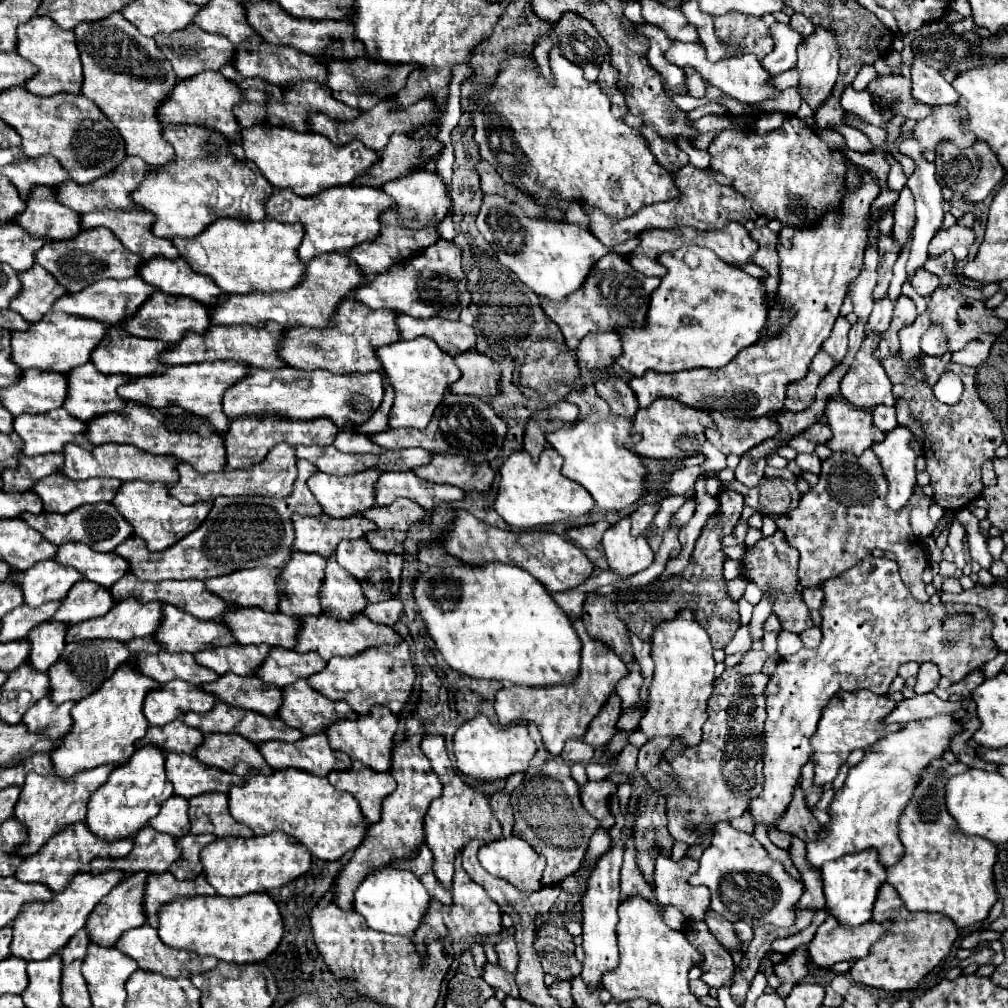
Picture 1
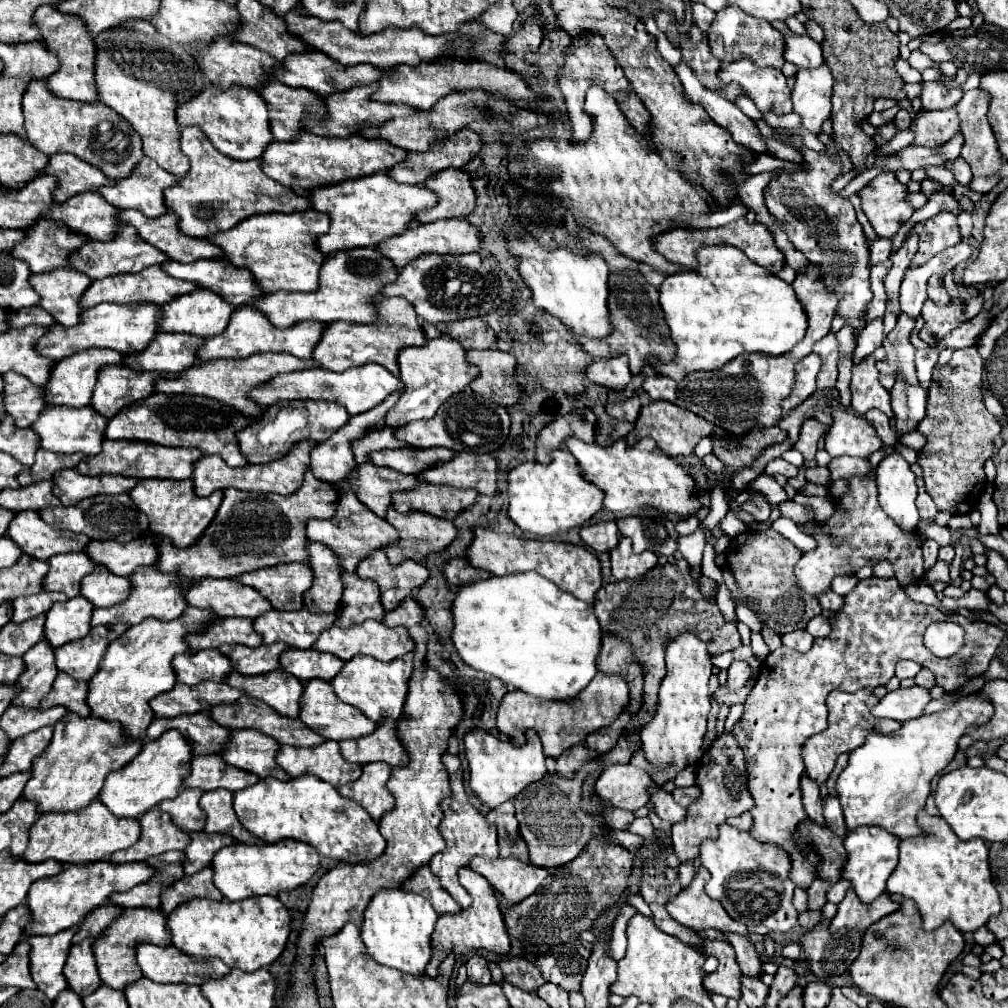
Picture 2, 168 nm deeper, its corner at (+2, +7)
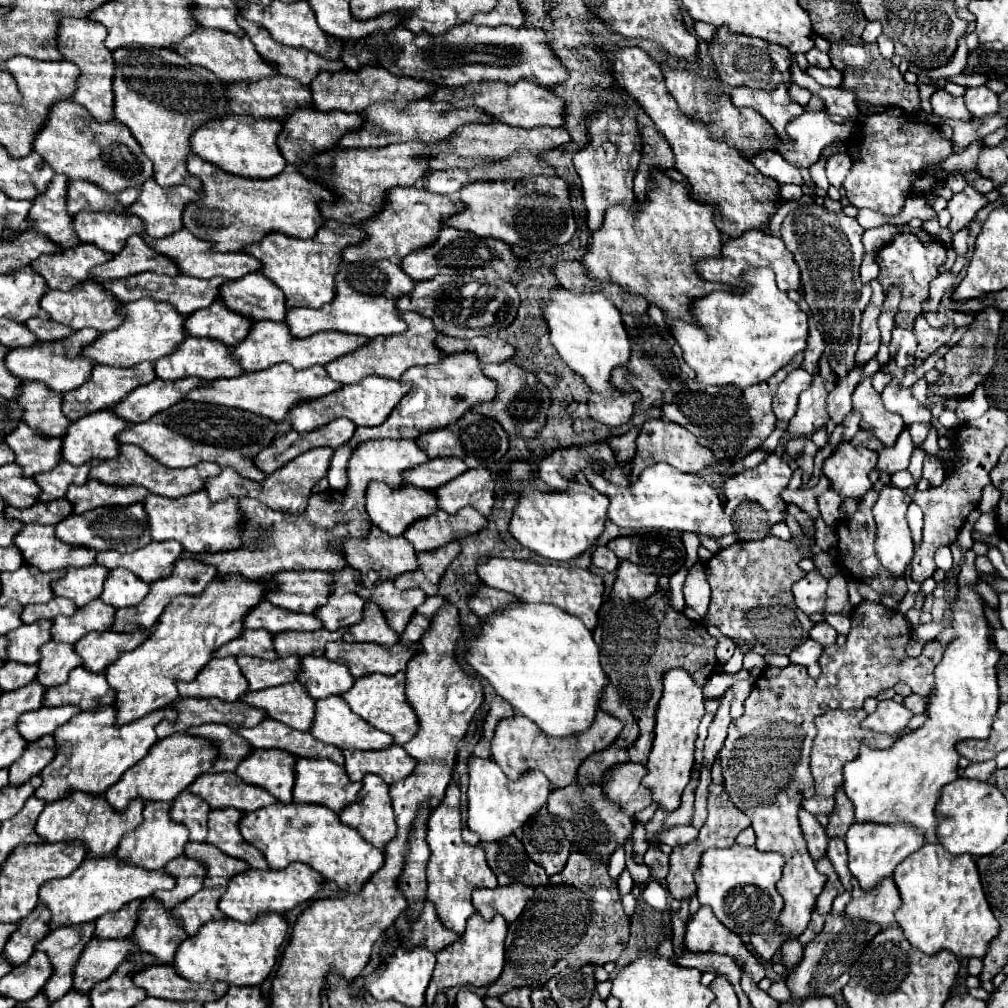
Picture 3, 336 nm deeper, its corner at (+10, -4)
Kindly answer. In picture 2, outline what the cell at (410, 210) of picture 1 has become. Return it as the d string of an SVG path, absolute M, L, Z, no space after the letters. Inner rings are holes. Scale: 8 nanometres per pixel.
M442 169L430 175L424 183L426 189L436 193L438 203L434 207L434 221L446 217L464 217L474 209L474 193L470 177L462 169Z

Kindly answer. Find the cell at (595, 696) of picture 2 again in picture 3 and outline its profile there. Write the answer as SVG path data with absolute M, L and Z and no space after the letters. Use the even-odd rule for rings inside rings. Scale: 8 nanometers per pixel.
M598 710L594 726L578 736L570 738L550 738L534 722L524 716L512 716L498 724L492 740L492 758L504 770L510 780L518 780L526 770L540 770L552 782L554 788L566 788L576 782L576 770L580 764L594 752L606 750L622 732L622 724L616 718L610 718L604 710Z

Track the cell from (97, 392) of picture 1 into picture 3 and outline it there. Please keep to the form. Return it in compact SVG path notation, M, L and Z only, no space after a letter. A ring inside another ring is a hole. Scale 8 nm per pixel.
M190 376L184 380L160 380L140 386L138 390L132 390L122 402L118 402L112 410L118 412L120 418L126 418L132 424L148 422L154 414L168 410L176 402L180 402L190 390L208 386L208 380Z

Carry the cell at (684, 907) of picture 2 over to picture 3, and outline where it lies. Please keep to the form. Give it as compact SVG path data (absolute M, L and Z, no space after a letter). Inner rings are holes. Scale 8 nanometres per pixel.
M702 906L686 924L684 942L690 952L716 952L738 960L742 972L756 984L764 978L764 966L748 952L738 934L732 934L718 918L714 918L714 912L708 906Z

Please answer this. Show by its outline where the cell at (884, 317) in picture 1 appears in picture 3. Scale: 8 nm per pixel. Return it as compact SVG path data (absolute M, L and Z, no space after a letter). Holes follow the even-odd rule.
M856 368L848 374L848 378L844 378L842 382L838 382L838 386L828 394L826 398L826 410L830 420L834 422L834 426L838 426L844 416L852 410L852 392L856 388L856 384L862 378L862 370Z

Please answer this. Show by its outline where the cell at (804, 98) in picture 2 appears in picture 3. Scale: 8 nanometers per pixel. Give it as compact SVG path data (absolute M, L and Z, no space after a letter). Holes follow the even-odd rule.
M804 108L804 114L798 116L794 122L786 126L786 132L792 138L790 150L786 150L786 162L794 164L796 168L810 168L822 156L822 150L832 144L838 136L846 138L854 130L852 122L850 128L840 128L838 124L830 122L826 112L812 112Z

